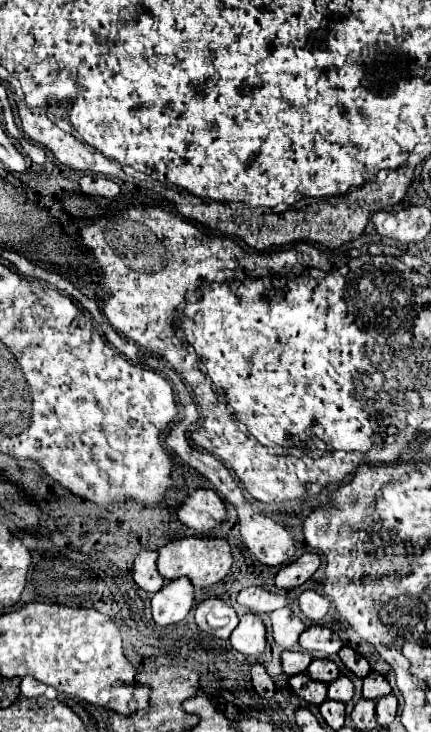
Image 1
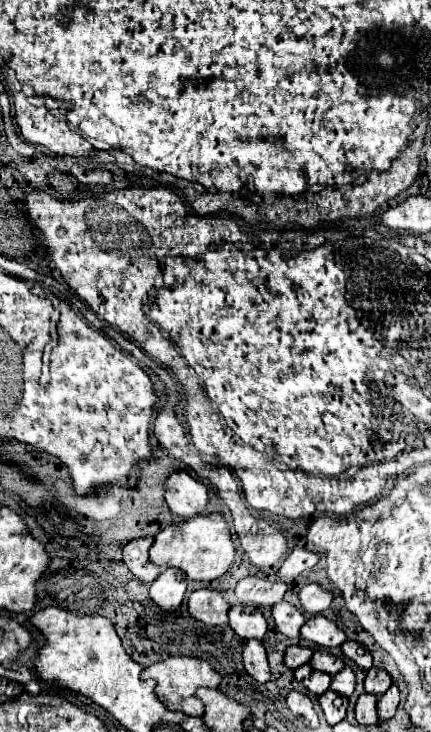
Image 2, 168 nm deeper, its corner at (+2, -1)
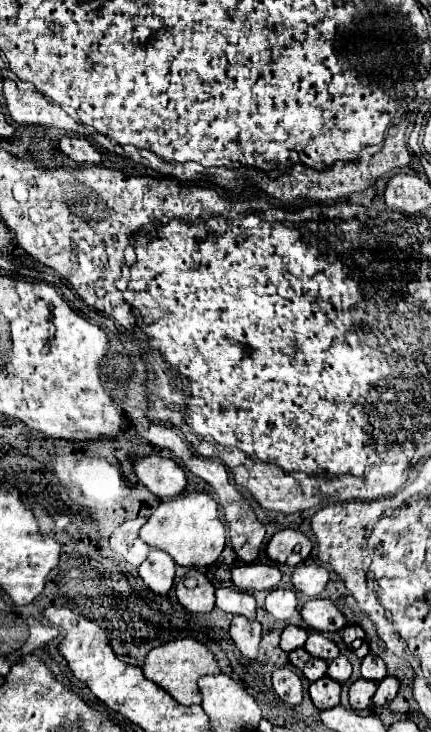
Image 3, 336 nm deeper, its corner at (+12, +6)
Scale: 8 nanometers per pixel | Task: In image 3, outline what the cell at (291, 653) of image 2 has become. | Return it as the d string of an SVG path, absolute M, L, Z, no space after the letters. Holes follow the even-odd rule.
M286 626L282 632L282 640L280 640L280 648L284 652L292 652L296 648L302 648L304 642L308 638L308 632L304 628L298 626Z

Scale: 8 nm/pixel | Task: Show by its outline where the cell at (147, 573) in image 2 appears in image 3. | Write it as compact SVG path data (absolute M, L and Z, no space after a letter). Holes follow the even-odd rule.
M146 518L126 520L110 536L110 548L114 552L118 552L132 566L140 566L150 552L150 546L146 542L142 542L138 536L138 530L144 526L144 522L146 522Z

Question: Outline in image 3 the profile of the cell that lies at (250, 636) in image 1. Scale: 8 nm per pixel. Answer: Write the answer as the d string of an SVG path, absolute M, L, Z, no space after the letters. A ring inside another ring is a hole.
M218 588L216 590L216 606L230 614L242 614L250 620L256 618L256 600L252 594L236 590L236 588Z

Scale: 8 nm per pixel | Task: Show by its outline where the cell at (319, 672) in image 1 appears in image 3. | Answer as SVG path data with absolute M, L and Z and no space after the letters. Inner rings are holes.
M318 632L308 636L304 648L306 648L312 656L318 656L318 658L322 658L322 660L326 660L326 662L332 662L332 660L340 654L340 648L336 646L336 642L330 640L330 638L326 638L324 634L318 634Z

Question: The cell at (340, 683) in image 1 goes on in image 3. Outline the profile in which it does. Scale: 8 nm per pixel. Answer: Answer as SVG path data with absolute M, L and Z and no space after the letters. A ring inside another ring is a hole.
M338 656L336 660L332 660L328 664L328 676L332 676L332 680L338 680L338 682L346 682L352 674L352 664L346 656Z

